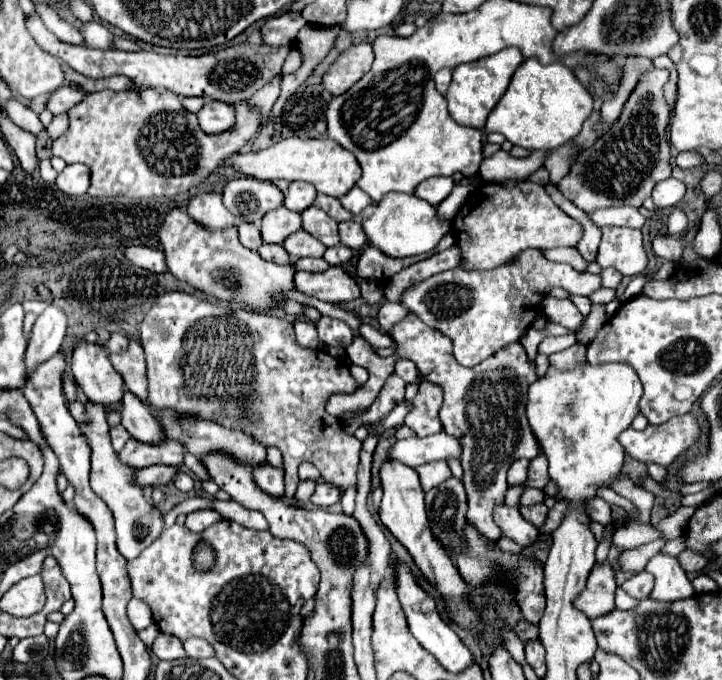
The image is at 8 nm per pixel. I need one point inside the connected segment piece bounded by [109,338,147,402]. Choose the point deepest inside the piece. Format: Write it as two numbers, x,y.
131,363

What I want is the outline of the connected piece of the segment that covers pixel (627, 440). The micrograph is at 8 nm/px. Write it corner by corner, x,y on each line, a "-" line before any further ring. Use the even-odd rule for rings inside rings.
683,414
659,426
649,424
645,430
627,428
621,432
621,444
631,458
641,462
657,462
667,468
697,440
697,434
699,424
693,414

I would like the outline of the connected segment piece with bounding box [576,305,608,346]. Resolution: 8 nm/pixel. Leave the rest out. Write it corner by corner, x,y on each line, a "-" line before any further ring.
593,305
589,316
587,316
580,330
576,334
577,342
587,346
607,320
605,306

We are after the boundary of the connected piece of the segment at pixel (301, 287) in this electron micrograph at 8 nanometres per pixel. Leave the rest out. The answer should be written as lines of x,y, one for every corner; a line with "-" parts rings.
333,266
321,274
297,270
293,282
297,291
333,304
355,300
361,294
357,282
343,268

